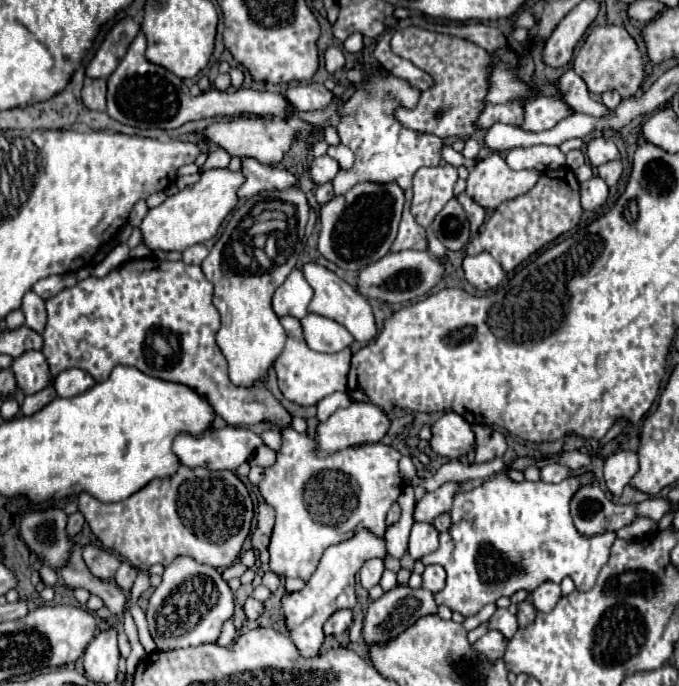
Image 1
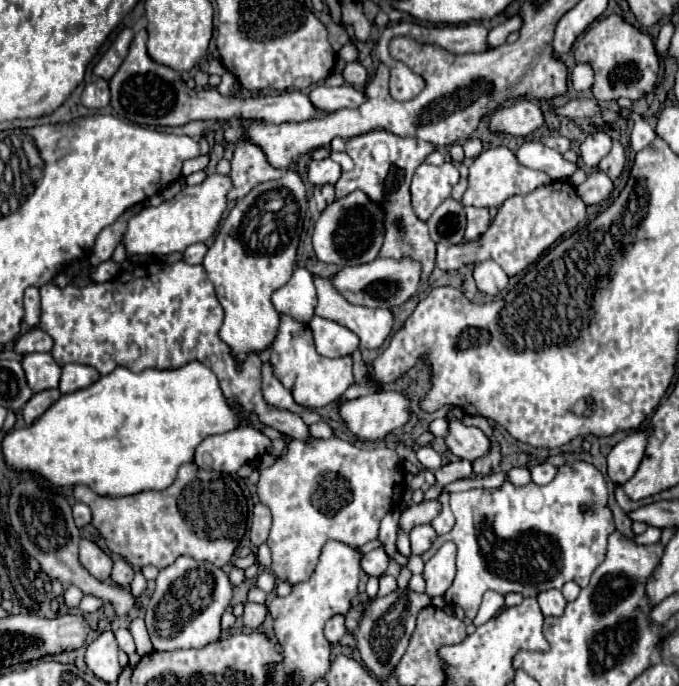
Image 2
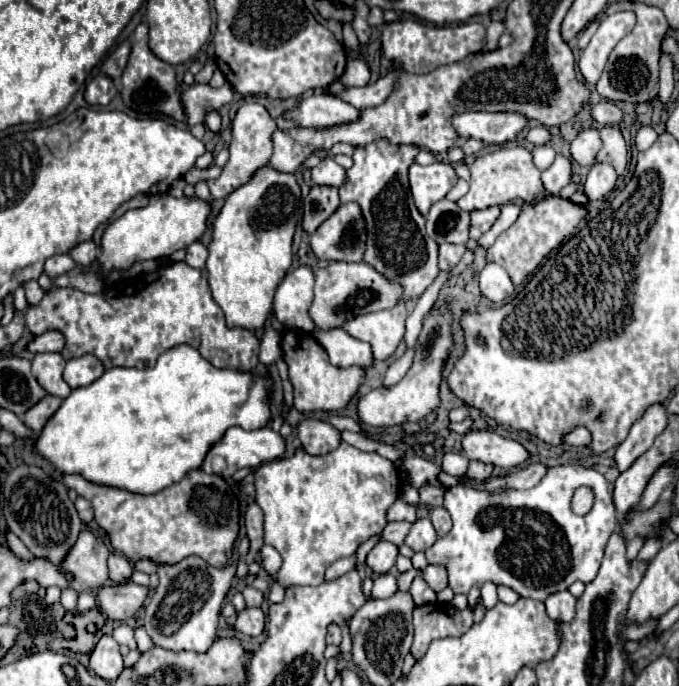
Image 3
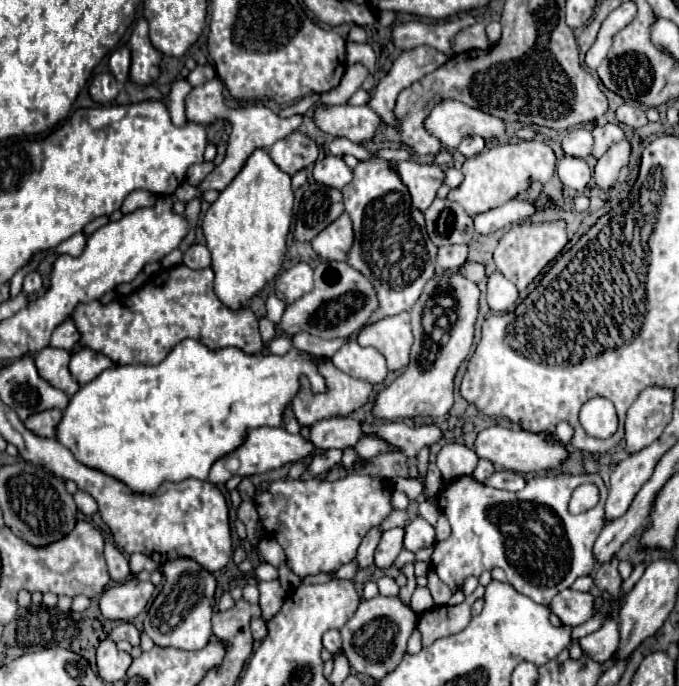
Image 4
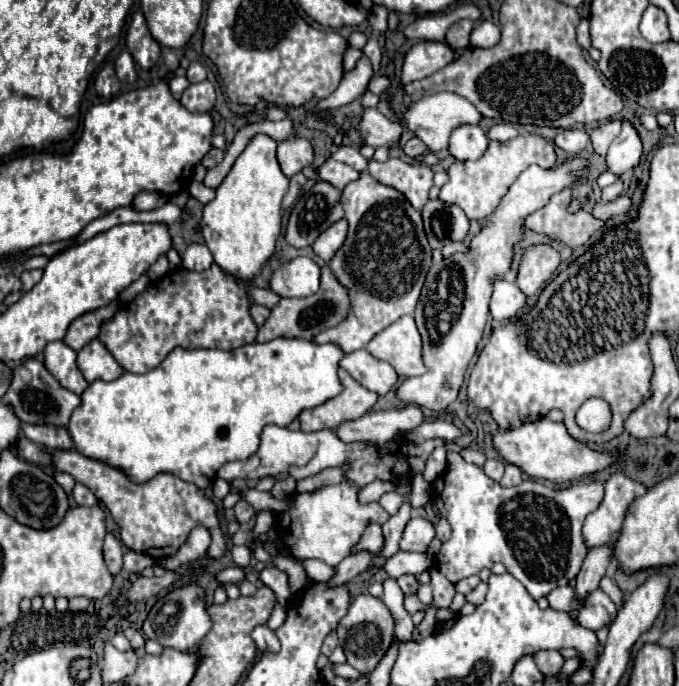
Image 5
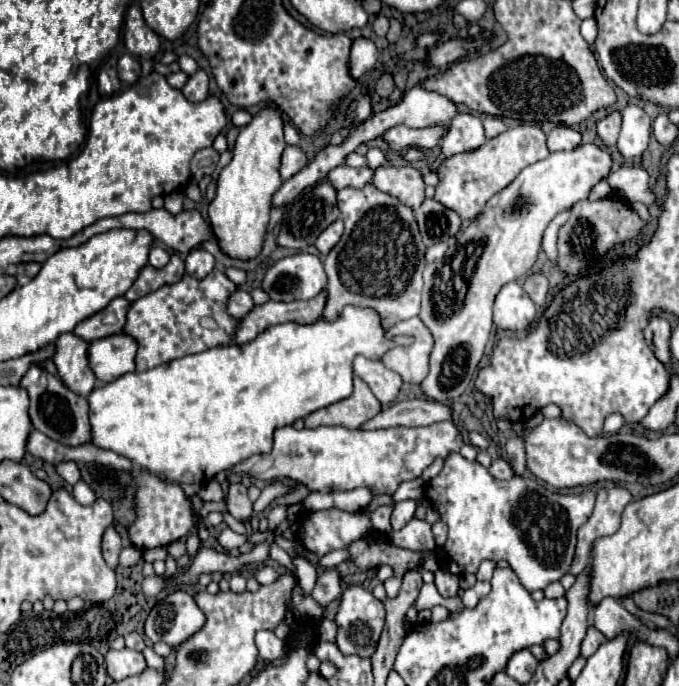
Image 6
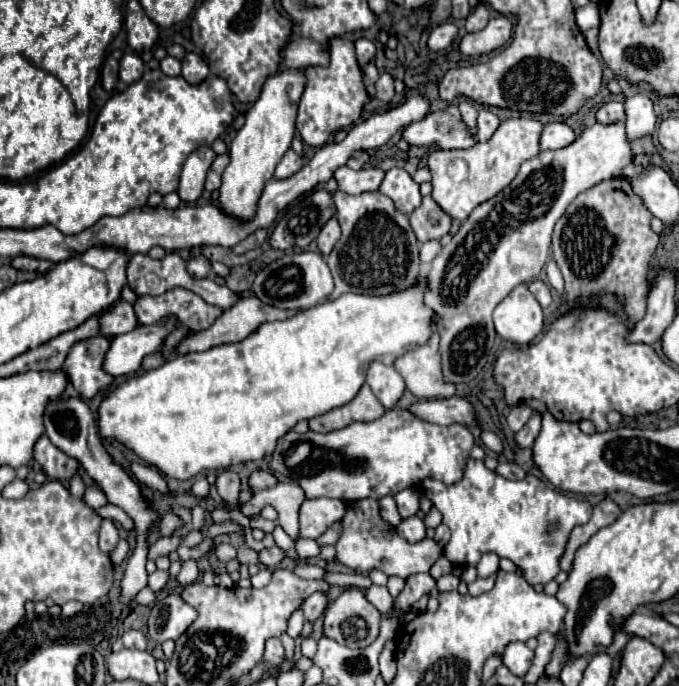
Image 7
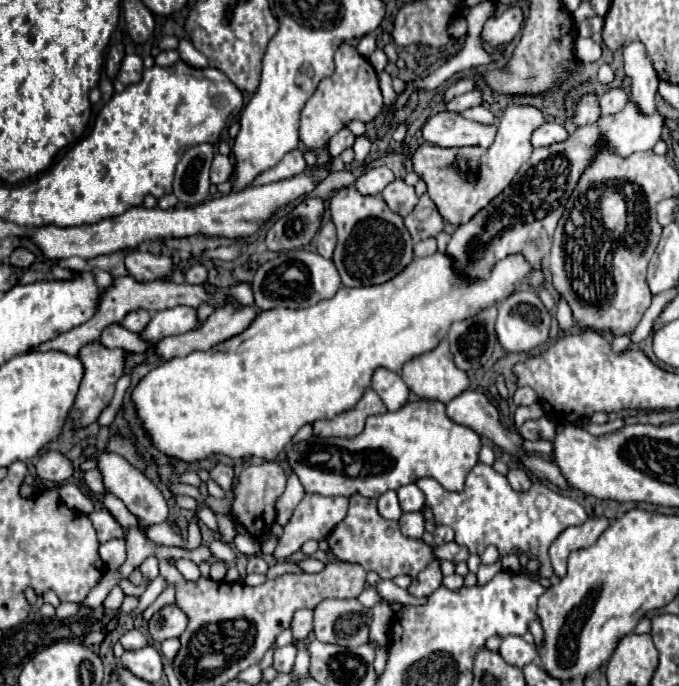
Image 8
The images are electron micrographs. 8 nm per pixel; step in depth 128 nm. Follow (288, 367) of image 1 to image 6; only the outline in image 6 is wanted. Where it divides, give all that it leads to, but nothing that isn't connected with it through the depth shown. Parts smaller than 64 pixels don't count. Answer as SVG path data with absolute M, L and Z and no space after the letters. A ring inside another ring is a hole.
M354 378L354 392L326 408L320 408L304 418L306 428L318 426L344 426L344 428L358 428L366 420L374 418L380 412L378 398L370 392L370 388L360 380Z

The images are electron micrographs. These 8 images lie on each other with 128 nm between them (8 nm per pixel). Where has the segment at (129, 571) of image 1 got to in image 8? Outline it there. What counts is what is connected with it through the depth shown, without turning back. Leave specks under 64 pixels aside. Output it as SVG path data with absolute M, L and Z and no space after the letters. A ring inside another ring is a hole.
M96 510L90 514L90 520L98 532L100 542L108 542L112 538L124 538L124 528L116 522L116 518L108 510Z

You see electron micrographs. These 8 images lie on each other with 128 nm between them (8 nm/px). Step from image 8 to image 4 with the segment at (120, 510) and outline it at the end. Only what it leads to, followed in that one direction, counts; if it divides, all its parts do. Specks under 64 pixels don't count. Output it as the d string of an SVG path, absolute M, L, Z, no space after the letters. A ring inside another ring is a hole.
M78 490L78 492L74 494L74 500L76 500L76 506L78 506L78 510L80 510L84 516L92 516L92 514L98 510L98 504L96 504L96 500L94 500L90 494L82 492L82 490Z

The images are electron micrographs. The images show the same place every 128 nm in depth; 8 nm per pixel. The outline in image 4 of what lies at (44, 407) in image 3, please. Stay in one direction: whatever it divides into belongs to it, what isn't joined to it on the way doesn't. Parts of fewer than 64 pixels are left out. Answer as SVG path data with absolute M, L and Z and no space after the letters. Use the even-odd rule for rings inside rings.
M52 408L52 410L44 410L44 412L36 412L36 414L28 416L24 420L24 424L26 424L26 428L30 428L38 436L54 438L56 436L56 424L60 418L62 418L62 412L58 408Z

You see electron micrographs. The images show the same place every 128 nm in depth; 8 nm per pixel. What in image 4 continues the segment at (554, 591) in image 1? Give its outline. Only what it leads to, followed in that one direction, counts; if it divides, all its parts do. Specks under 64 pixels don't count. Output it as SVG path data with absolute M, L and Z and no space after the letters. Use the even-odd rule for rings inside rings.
M566 588L552 598L550 610L562 620L562 624L580 626L592 618L594 598L590 592L576 592L572 588Z

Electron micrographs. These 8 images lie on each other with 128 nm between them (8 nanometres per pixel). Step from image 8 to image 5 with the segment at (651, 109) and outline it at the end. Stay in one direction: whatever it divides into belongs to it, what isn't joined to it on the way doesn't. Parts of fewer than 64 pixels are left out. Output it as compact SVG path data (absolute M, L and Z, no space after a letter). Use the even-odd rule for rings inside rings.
M622 122L620 136L610 144L606 154L606 168L608 172L622 176L624 172L638 166L642 156L642 142L638 138L638 132L630 122Z

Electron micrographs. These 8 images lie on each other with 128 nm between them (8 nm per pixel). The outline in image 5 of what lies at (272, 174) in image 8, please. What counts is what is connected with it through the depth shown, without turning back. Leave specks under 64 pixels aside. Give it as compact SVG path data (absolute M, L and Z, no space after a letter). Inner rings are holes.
M290 138L278 144L278 162L282 172L292 178L294 174L298 174L302 168L310 166L314 162L314 148L306 138Z

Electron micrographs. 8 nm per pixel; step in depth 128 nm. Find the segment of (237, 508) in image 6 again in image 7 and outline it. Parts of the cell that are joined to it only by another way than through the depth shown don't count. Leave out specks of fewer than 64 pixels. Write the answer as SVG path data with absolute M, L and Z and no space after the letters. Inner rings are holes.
M224 470L216 480L218 494L224 498L228 508L238 508L238 494L240 494L240 478L232 470Z

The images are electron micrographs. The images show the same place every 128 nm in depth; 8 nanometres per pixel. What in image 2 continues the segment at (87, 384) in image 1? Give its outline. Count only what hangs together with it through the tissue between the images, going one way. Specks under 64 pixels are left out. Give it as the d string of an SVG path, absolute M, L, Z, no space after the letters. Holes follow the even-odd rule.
M66 364L62 368L62 376L60 376L60 386L58 390L62 394L70 394L82 388L88 388L90 384L94 384L100 378L98 370L86 366L86 364Z

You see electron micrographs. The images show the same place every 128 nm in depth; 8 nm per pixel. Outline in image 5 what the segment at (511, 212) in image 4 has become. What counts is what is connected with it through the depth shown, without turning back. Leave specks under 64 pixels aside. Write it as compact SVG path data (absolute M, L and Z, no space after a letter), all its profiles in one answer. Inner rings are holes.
M566 190L554 194L544 208L526 216L524 224L530 230L538 230L540 234L546 234L550 238L560 238L572 248L586 246L592 232L606 226L606 222L594 218L590 212L584 210L570 214L566 210Z

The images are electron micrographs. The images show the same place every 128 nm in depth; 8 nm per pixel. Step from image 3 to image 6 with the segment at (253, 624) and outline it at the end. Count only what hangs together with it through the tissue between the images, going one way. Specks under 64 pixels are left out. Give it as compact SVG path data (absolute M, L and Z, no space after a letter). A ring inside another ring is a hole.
M260 630L256 634L256 646L258 646L260 658L266 660L266 662L276 660L284 654L284 640L276 638L276 634L270 632L270 630Z

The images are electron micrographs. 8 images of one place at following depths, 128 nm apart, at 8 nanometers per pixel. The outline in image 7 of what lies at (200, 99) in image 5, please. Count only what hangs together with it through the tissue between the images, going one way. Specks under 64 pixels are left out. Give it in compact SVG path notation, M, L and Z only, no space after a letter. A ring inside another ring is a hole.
M186 54L186 58L182 60L182 78L188 84L200 84L208 78L208 66L206 62L198 56L198 54Z

